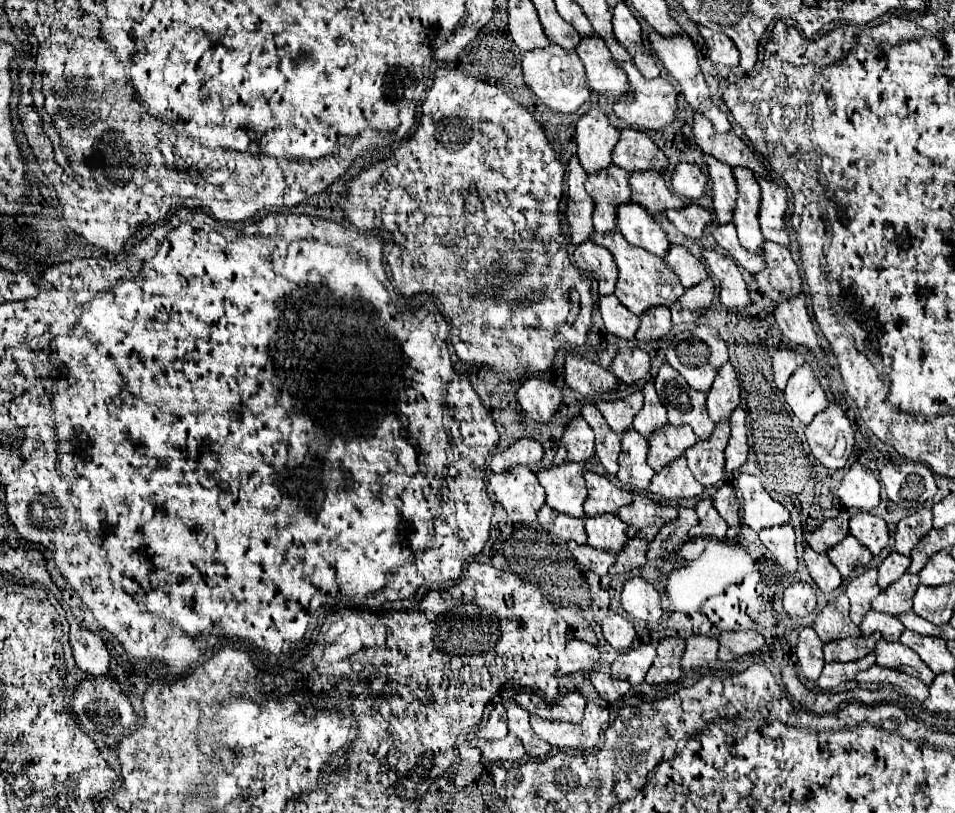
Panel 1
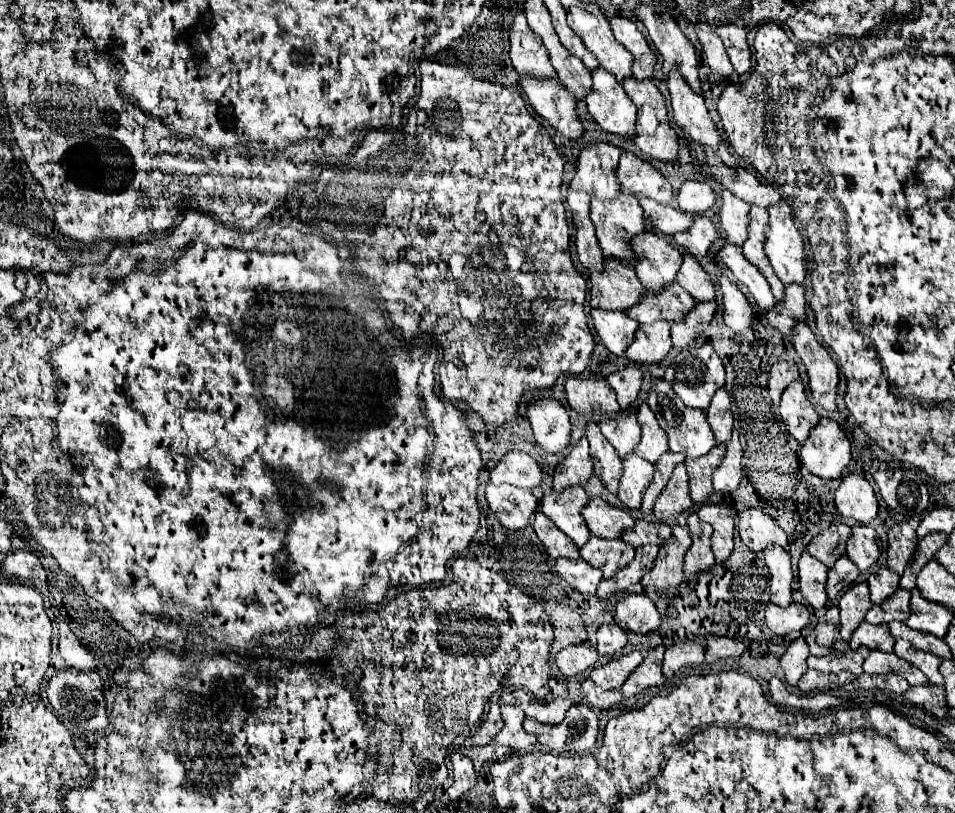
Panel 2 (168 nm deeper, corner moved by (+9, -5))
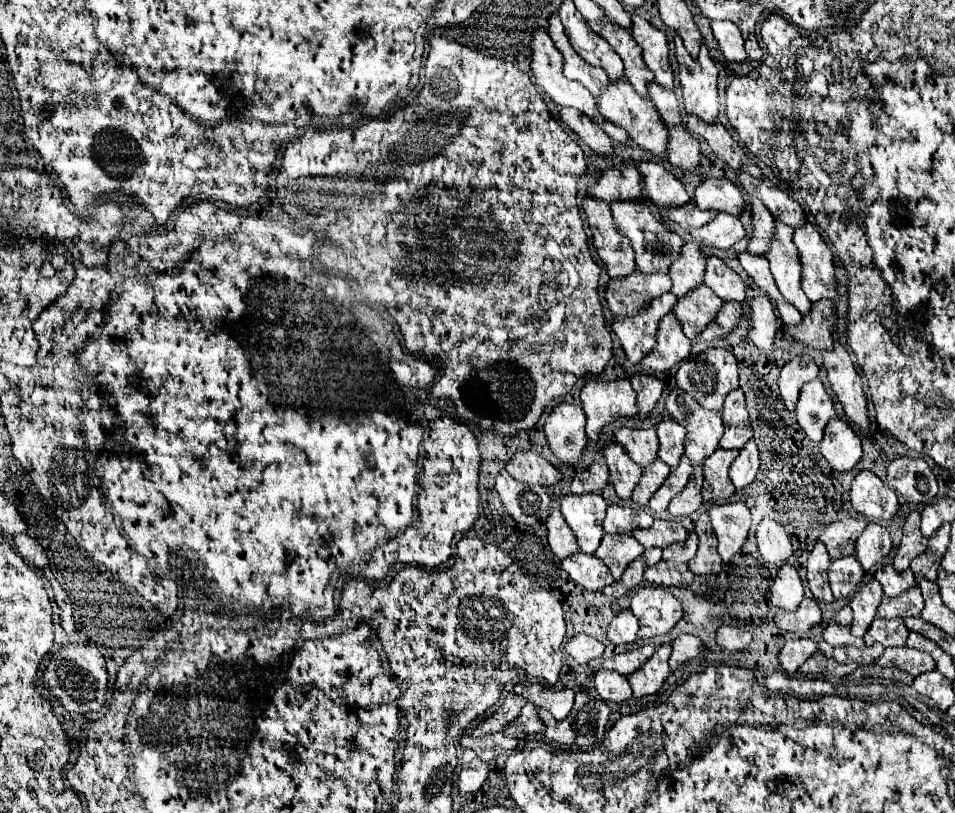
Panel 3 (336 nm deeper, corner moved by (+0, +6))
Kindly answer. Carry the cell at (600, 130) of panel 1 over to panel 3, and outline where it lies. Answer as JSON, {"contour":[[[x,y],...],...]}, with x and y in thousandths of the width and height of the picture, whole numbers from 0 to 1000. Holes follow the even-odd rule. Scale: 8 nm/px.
{"contour":[[[654,200],[650,203],[648,210],[644,208],[634,210],[627,218],[627,223],[621,230],[617,230],[617,240],[638,252],[642,247],[667,247],[673,245],[669,223],[671,223],[669,210],[661,200]]]}

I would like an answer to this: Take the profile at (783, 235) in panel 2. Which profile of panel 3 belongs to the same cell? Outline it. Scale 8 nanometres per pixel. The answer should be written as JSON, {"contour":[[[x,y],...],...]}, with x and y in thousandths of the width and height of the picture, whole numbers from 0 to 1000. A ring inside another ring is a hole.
{"contour":[[[849,274],[832,282],[830,296],[839,311],[841,323],[841,358],[849,373],[860,368],[879,370],[876,363],[876,338],[874,338],[874,321],[870,306],[858,294],[855,282]]]}

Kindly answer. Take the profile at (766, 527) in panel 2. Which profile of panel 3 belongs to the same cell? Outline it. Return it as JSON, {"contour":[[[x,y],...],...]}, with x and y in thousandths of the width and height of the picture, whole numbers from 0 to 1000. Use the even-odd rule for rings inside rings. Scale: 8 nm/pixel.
{"contour":[[[799,638],[793,648],[793,670],[799,685],[812,690],[816,685],[828,685],[830,673],[824,661],[824,653],[809,638]]]}

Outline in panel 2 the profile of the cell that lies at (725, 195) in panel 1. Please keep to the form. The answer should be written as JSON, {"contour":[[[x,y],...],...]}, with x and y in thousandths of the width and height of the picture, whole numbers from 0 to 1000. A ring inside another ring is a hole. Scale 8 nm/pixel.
{"contour":[[[756,231],[756,253],[754,253],[754,280],[760,288],[760,295],[777,303],[777,298],[783,290],[783,248],[775,246],[773,241],[766,241],[760,231]]]}

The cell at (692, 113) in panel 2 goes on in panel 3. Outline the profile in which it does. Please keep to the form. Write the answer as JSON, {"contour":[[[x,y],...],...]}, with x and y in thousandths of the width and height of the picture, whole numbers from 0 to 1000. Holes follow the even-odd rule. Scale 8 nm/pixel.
{"contour":[[[721,141],[719,146],[719,159],[728,166],[732,166],[742,181],[745,186],[757,196],[768,210],[776,210],[778,205],[778,196],[780,196],[780,186],[774,181],[774,176],[763,166],[763,161],[755,154],[755,151],[747,151],[740,154],[738,149],[734,149],[732,144]]]}

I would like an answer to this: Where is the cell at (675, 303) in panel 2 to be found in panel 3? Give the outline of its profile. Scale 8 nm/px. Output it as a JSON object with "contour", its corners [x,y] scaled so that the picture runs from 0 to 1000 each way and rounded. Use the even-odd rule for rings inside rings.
{"contour":[[[738,351],[734,355],[728,355],[724,363],[713,365],[709,375],[705,378],[705,385],[715,397],[715,410],[724,422],[730,422],[734,407],[751,385],[755,383],[757,370]]]}

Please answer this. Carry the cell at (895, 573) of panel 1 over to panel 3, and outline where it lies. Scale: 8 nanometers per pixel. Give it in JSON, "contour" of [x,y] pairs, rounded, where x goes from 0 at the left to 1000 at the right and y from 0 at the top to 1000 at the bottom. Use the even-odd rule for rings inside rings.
{"contour":[[[927,695],[923,700],[916,702],[916,712],[923,717],[925,729],[929,734],[941,734],[943,729],[948,729],[950,724],[960,722],[960,715],[956,710],[956,702],[950,700],[948,705],[939,705],[935,700],[935,695]]]}

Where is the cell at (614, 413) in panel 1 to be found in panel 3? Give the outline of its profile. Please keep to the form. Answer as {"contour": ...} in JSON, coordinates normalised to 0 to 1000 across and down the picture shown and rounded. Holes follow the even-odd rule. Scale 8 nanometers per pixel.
{"contour":[[[650,525],[646,533],[646,545],[657,555],[657,560],[671,574],[682,572],[688,565],[688,533],[684,525],[680,528],[657,528]]]}

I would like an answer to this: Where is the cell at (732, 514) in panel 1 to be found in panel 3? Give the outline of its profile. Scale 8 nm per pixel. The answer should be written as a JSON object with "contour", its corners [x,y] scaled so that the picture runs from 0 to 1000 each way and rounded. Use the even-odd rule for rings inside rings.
{"contour":[[[759,619],[759,621],[745,621],[742,636],[747,653],[753,663],[753,683],[757,692],[761,692],[768,683],[772,683],[782,665],[782,656],[786,648],[786,633],[780,619]]]}

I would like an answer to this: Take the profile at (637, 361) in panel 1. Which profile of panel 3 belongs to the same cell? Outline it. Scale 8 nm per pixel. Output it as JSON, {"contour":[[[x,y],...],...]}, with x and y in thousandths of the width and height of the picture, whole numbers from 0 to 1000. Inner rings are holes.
{"contour":[[[667,461],[661,466],[661,474],[667,483],[669,508],[673,515],[677,515],[694,483],[694,469],[690,469],[688,464],[680,464],[680,461]]]}

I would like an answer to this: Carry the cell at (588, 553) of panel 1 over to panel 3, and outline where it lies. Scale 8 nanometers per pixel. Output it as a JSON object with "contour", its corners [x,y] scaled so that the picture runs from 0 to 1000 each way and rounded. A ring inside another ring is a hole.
{"contour":[[[602,680],[600,685],[594,685],[587,690],[587,700],[606,720],[610,720],[615,727],[629,727],[631,722],[642,717],[642,710],[634,692],[623,683]]]}

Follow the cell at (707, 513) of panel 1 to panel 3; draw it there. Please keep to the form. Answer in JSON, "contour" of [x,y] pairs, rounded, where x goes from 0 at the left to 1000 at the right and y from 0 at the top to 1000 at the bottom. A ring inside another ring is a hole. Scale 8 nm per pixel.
{"contour":[[[734,631],[728,658],[732,661],[732,675],[728,688],[721,690],[721,700],[728,707],[747,707],[755,702],[755,685],[751,680],[751,661],[747,661],[747,648],[740,631]]]}

